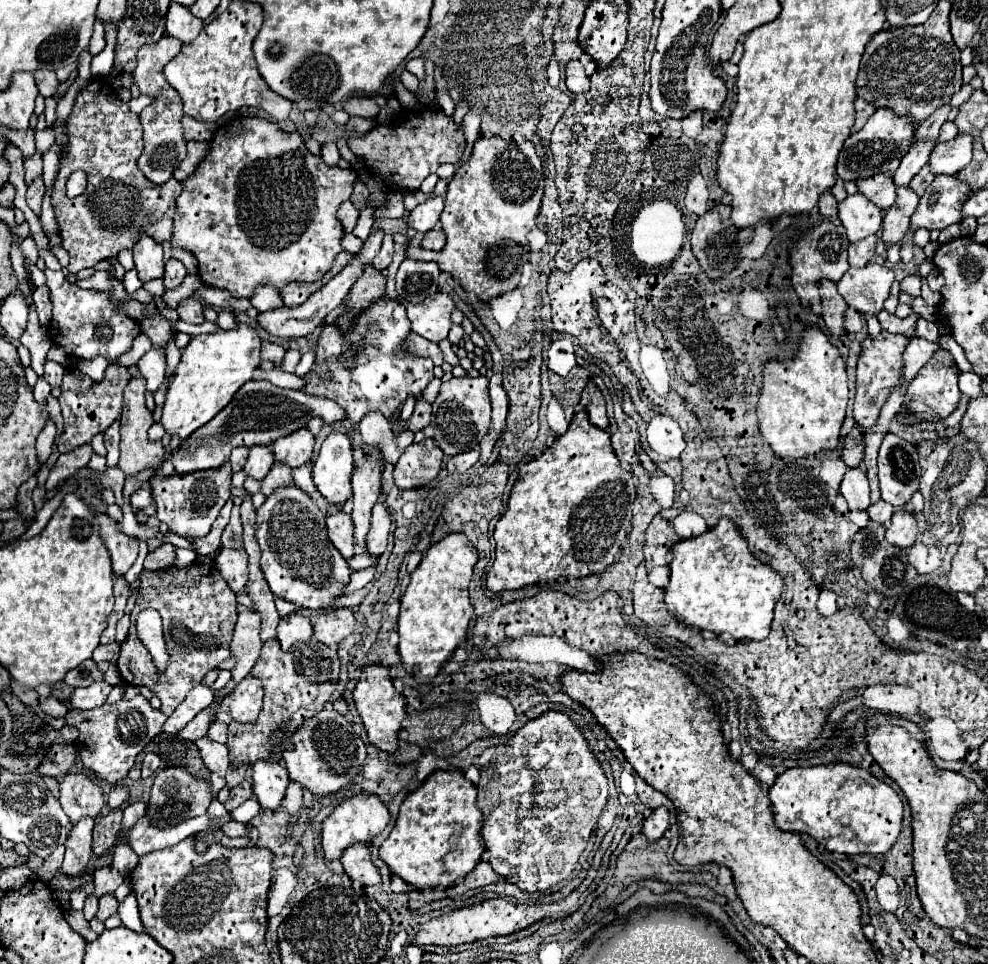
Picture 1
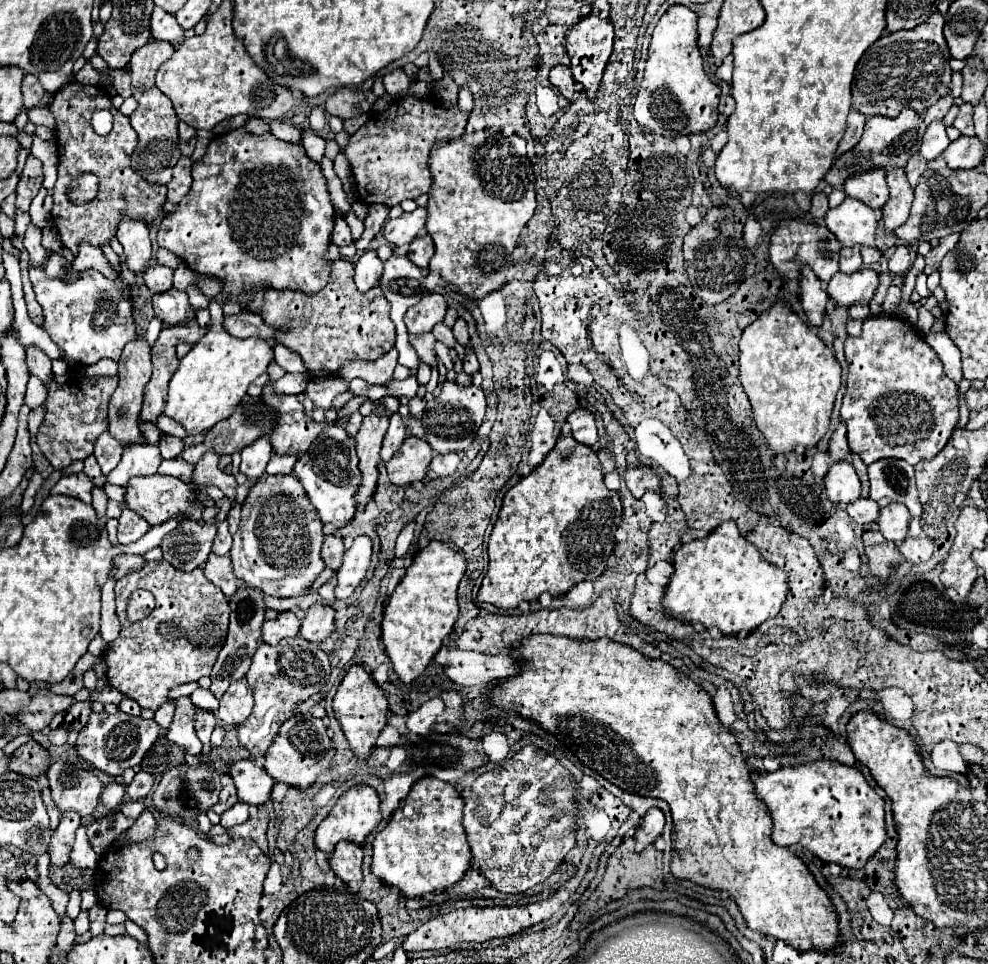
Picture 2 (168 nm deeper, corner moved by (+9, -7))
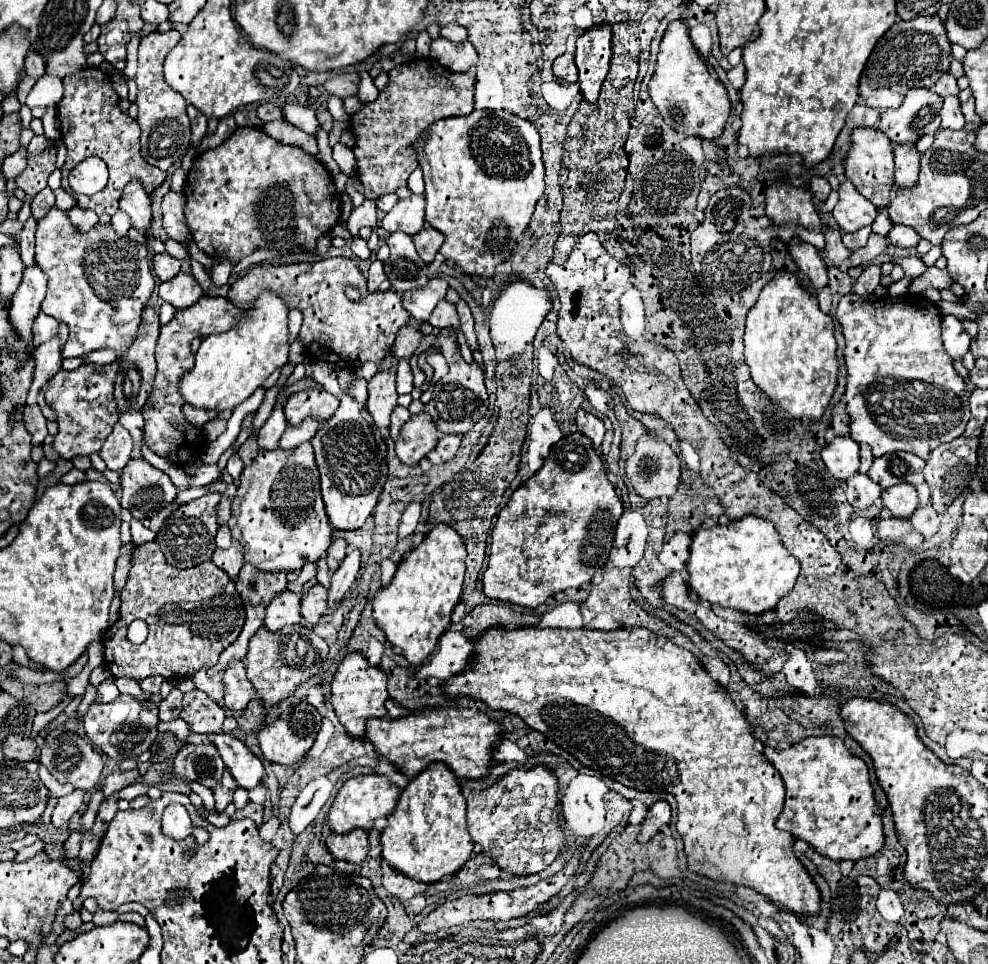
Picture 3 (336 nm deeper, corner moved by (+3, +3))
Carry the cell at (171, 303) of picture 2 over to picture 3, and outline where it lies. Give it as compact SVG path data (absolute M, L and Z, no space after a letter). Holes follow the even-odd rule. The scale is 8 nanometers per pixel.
M180 272L178 276L174 276L168 282L162 282L158 288L158 296L172 304L174 308L188 308L192 304L196 304L202 296L202 288L196 282L196 278L192 274L184 274Z

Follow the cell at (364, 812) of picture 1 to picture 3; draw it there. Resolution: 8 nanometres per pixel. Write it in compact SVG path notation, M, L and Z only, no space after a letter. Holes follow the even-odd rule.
M362 774L362 776L350 778L348 782L344 782L340 792L336 794L336 798L332 802L332 808L328 812L326 824L336 834L346 834L346 832L350 832L354 828L370 830L374 826L374 820L386 818L394 810L394 806L398 802L398 796L400 796L400 788L390 784L380 774Z

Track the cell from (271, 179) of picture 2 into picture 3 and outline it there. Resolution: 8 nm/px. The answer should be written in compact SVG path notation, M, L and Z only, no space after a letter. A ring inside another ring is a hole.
M248 126L236 128L236 132L220 146L194 158L194 168L188 172L184 196L184 218L196 246L214 260L232 262L238 262L260 248L288 254L298 254L298 250L314 254L318 238L328 234L338 224L342 206L342 196L322 162L298 146L282 144L266 136L260 128Z

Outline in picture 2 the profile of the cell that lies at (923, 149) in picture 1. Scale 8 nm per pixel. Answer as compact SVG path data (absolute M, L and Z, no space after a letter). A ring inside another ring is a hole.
M934 120L928 124L928 128L924 132L924 142L922 142L920 154L928 160L934 160L946 150L948 144L950 144L950 140L946 136L946 124L942 120Z

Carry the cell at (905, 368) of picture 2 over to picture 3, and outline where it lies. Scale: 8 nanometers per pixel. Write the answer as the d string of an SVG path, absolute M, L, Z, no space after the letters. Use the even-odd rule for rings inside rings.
M846 294L838 308L836 318L842 324L846 338L846 410L850 414L850 436L856 442L866 442L874 456L886 452L906 450L922 460L928 460L932 450L944 442L958 438L970 418L968 410L968 384L952 368L950 356L944 352L940 338L940 312L934 304L924 300L920 294L890 296L884 294L872 304L866 304L856 294Z

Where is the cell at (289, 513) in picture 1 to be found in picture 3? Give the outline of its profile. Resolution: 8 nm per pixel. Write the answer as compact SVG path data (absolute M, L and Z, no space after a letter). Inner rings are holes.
M310 442L294 450L258 452L252 466L242 470L228 528L244 546L244 560L262 572L300 572L304 564L318 562L326 554L332 542L332 526L322 504Z

